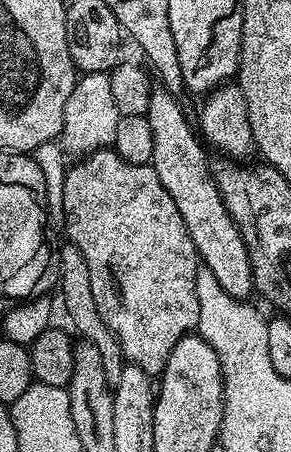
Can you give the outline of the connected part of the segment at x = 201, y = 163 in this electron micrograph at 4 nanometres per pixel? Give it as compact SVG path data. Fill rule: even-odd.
M154 86L150 104L147 105L147 121L151 121L151 134L155 140L152 166L163 181L163 189L171 193L171 201L179 208L179 217L191 233L200 262L204 268L215 273L215 279L231 297L248 300L254 294L253 262L247 245L231 217L227 205L219 193L219 185L213 176L211 159L205 156L207 147L198 132L189 124L183 108L177 104L178 96L164 86Z

